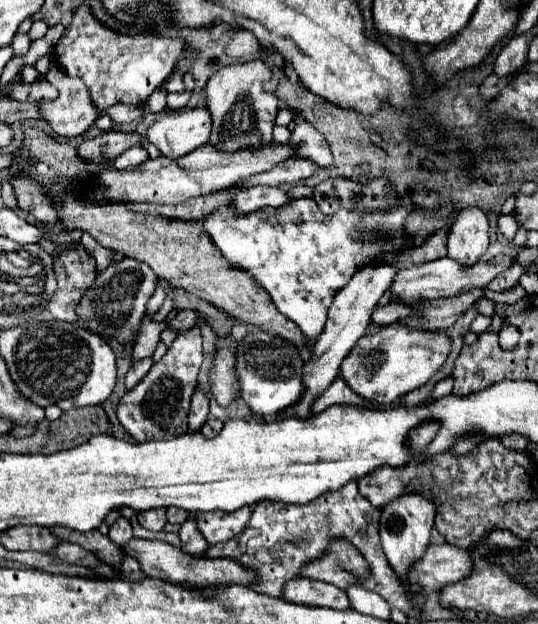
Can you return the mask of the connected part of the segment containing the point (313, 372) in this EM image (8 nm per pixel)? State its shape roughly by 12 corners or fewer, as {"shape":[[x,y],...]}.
{"shape":[[389,262],[357,270],[335,294],[303,368],[303,396],[277,418],[305,420],[339,376],[393,284]]}

